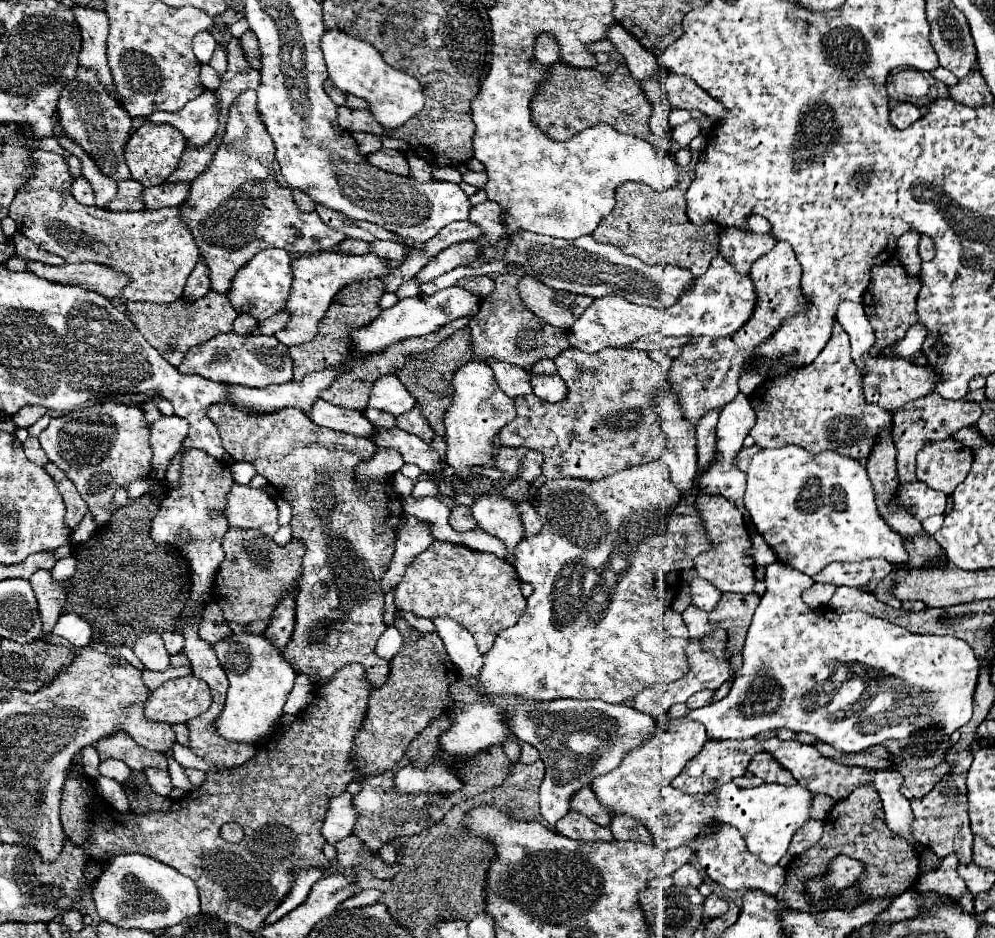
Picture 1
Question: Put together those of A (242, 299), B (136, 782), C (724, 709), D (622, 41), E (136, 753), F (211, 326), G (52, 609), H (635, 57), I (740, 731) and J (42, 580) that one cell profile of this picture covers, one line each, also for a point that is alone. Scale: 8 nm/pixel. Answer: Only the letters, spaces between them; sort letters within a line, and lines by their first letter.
A
B
C I
D H
E
F
G J

